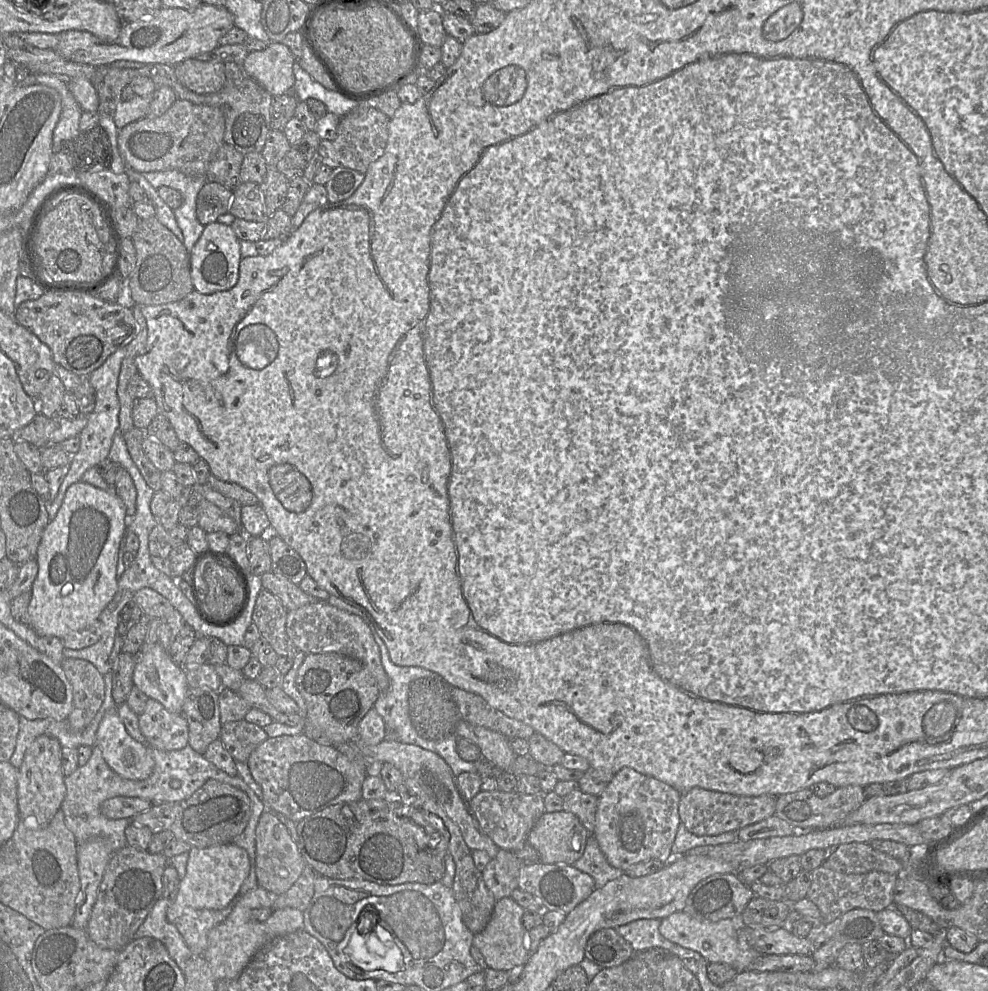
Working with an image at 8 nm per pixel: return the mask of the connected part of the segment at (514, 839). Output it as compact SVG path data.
M480 791L469 801L484 833L502 850L515 852L526 843L529 832L544 814L544 794L521 794L519 792Z

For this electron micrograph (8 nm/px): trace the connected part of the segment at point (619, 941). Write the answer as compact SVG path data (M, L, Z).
M603 928L594 932L584 950L584 958L600 966L618 966L634 955L631 944L620 936L614 928Z

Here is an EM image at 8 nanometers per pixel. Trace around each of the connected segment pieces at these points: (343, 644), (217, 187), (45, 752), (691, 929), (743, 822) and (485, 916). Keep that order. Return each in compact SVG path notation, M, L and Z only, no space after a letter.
M316 600L288 611L286 632L293 644L305 654L338 653L359 660L375 678L380 692L389 687L389 678L381 663L380 651L364 615L353 615L327 601Z
M207 181L196 199L196 216L206 226L217 221L220 215L228 212L233 191L215 182Z
M41 735L29 746L18 778L18 808L20 819L30 829L45 827L61 808L66 795L62 770L62 746L51 736Z
M678 911L661 919L659 932L667 940L698 952L708 963L726 964L739 973L749 969L750 965L762 955L747 943L740 943L738 935L740 927L739 919L713 922L697 919L685 911Z
M694 787L682 793L679 815L686 829L698 836L714 836L725 832L738 831L748 825L760 822L775 813L776 796L739 796L724 792Z
M455 823L454 825L450 825L450 827L452 833L449 833L448 853L453 857L456 866L454 883L451 889L460 907L462 920L465 926L476 935L484 930L488 924L496 900L487 888L482 877L482 872L476 868L472 858L472 851L465 843L460 829Z

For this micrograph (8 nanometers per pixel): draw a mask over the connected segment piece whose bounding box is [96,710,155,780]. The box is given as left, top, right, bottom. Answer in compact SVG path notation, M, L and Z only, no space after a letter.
M117 710L108 712L100 722L96 734L96 745L101 748L108 766L124 779L144 780L153 772L155 762L151 753L143 744L129 735Z

